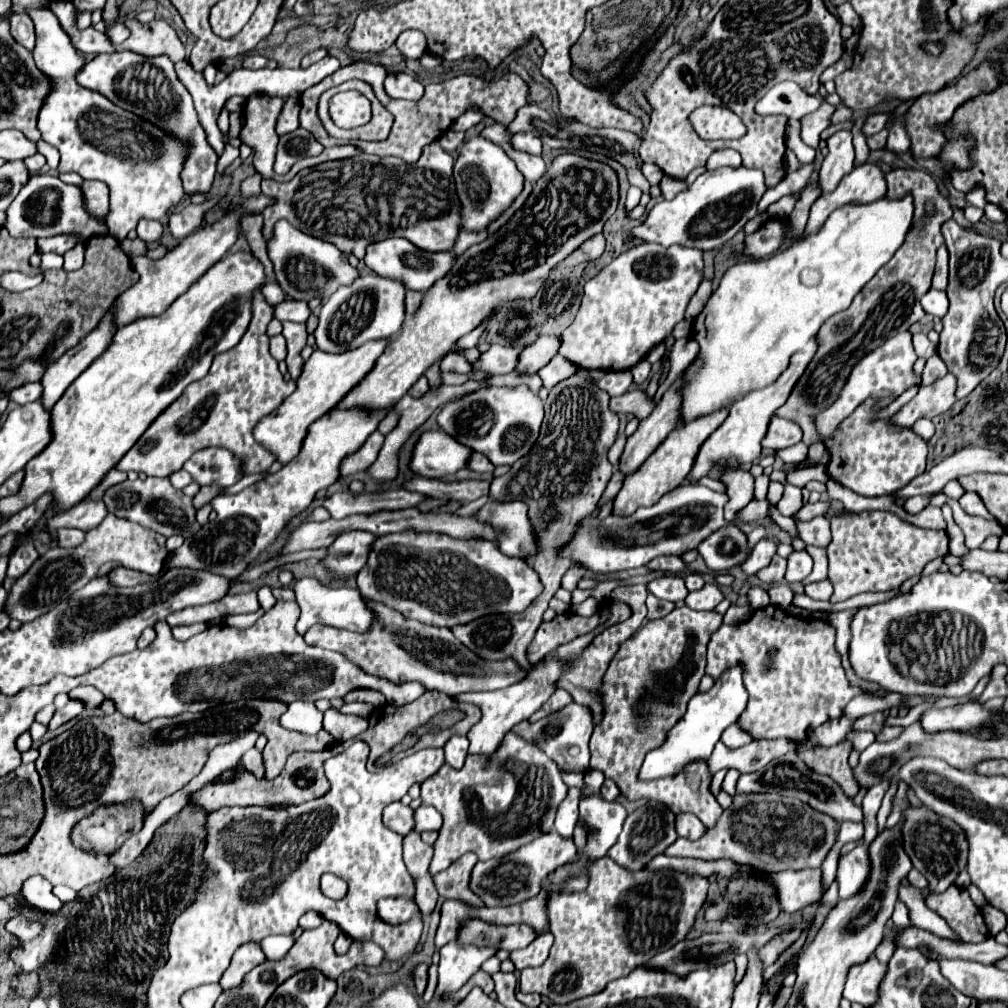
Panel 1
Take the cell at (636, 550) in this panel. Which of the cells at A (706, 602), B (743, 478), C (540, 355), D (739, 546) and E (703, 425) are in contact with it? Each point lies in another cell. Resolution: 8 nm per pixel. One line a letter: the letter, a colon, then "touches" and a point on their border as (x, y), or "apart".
A: apart
B: touches (736, 510)
C: apart
D: touches (718, 530)
E: touches (648, 505)

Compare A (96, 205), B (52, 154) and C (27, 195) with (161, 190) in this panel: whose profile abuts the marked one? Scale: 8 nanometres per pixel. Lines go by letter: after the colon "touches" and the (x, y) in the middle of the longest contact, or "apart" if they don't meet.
A: touches (108, 191)
B: touches (55, 148)
C: touches (107, 225)

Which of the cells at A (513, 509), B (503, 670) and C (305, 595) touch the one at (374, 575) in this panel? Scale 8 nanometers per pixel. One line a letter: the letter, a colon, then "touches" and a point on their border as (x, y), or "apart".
A: touches (508, 554)
B: touches (407, 617)
C: touches (361, 593)

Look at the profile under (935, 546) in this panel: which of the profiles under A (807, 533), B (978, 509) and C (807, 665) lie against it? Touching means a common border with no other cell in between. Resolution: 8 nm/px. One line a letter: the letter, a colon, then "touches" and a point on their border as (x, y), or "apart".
A: touches (830, 532)
B: apart
C: apart

